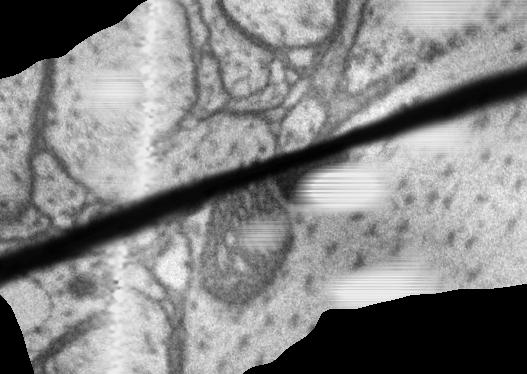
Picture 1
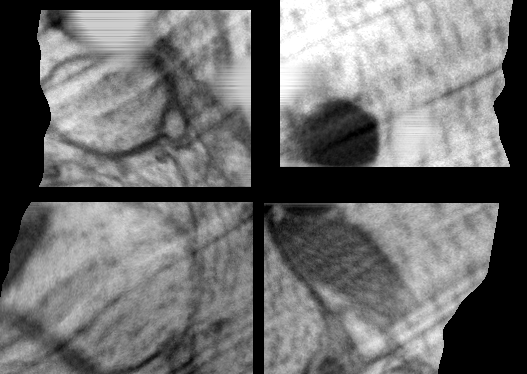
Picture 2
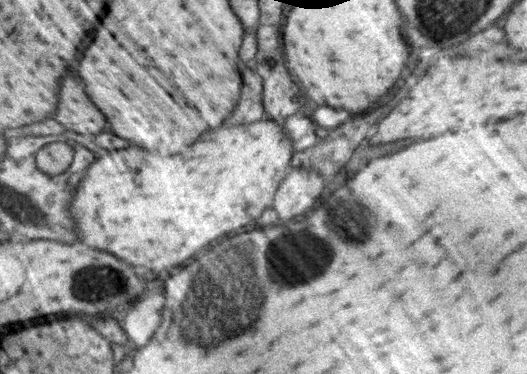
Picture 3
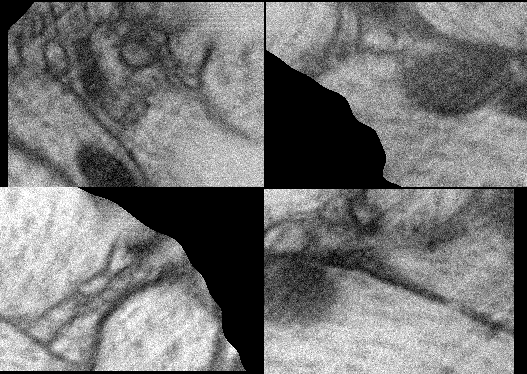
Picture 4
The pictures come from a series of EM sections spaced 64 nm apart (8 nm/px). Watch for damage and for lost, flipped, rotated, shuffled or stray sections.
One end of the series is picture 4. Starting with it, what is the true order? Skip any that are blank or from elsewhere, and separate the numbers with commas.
4, 3, 2, 1

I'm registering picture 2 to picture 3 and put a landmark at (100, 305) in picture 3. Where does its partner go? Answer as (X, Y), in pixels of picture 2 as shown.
(355, 373)

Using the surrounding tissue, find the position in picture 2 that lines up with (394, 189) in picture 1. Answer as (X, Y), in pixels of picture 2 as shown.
(416, 83)

